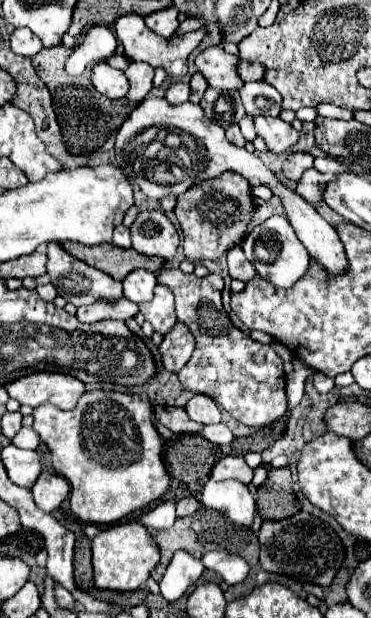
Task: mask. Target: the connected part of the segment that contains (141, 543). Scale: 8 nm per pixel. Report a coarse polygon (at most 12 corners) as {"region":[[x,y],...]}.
{"region":[[138,521],[92,539],[94,585],[136,591],[160,559]]}

